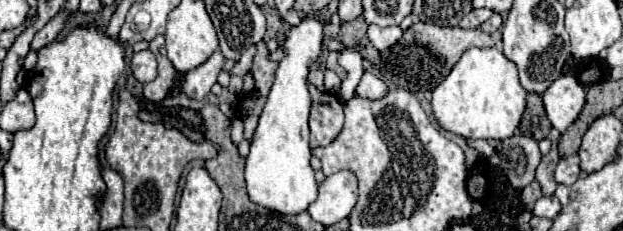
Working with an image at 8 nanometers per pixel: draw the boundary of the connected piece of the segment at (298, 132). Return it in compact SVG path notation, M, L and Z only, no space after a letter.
M303 17L299 25L289 27L283 41L285 57L277 63L275 81L267 95L265 107L259 115L259 125L255 129L251 151L247 155L245 165L245 181L247 193L253 203L263 205L267 209L275 209L285 215L301 213L309 207L309 203L317 197L317 183L313 177L313 169L309 165L311 149L309 149L309 67L319 59L323 49L323 19Z

